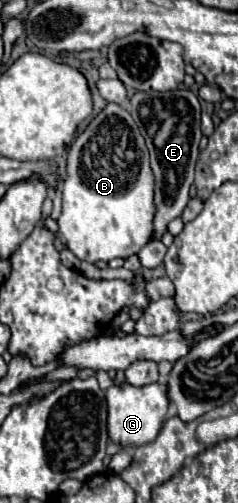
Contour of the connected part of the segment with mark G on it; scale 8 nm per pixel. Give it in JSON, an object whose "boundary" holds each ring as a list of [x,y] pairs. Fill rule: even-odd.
{"boundary":[[[127,382],[121,386],[111,386],[107,390],[107,432],[109,440],[119,444],[121,448],[137,448],[143,444],[153,442],[157,438],[163,416],[167,412],[169,400],[165,398],[167,388],[163,384],[149,384],[149,386],[129,386]]]}

